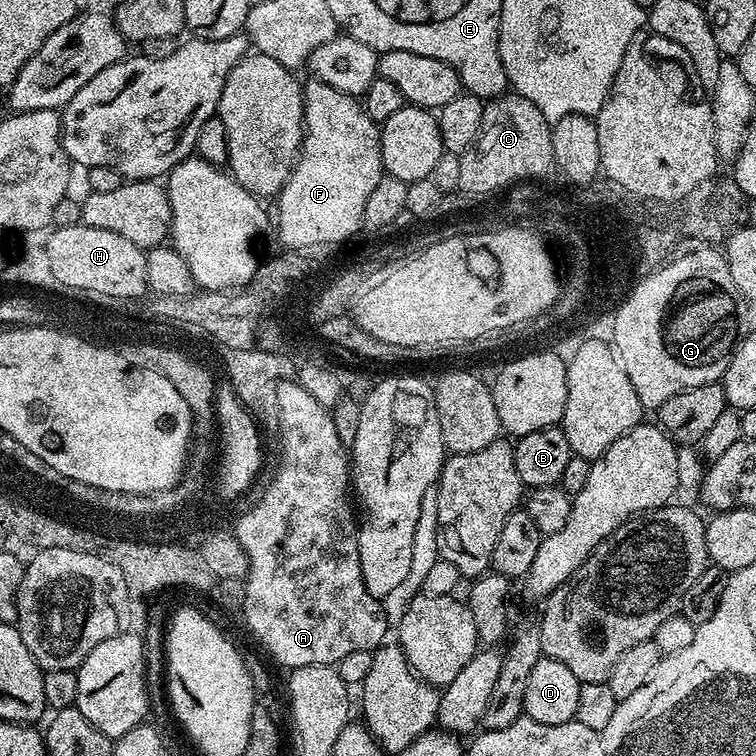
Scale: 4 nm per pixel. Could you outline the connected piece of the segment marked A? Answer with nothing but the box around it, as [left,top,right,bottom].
[234,383,390,669]

